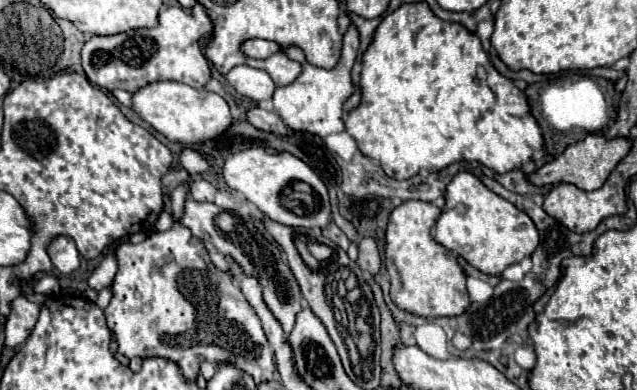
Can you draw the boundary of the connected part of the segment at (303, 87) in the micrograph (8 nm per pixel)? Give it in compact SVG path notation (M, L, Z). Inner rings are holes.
M351 22L349 28L347 28L347 32L345 32L345 38L343 38L343 54L341 54L341 62L339 62L337 68L323 70L323 68L317 68L317 66L311 66L311 64L305 62L303 72L299 74L299 78L295 82L291 82L289 86L281 86L281 88L275 90L275 94L273 94L275 112L283 118L283 122L291 130L315 134L319 138L327 138L329 134L345 130L343 102L353 92L351 68L355 64L357 48L359 48L359 30Z

